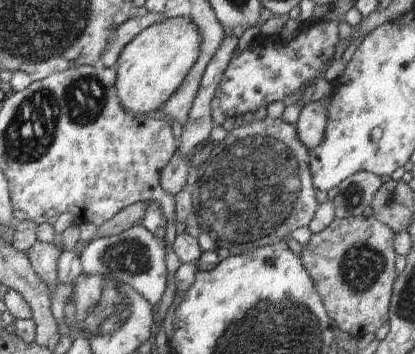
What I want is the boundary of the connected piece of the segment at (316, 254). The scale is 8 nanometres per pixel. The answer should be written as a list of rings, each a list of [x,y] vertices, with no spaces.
[[[375,215],[350,218],[335,218],[329,226],[312,233],[306,246],[302,246],[300,260],[314,282],[328,316],[337,324],[338,332],[361,338],[367,333],[376,333],[388,320],[390,298],[396,280],[396,251],[394,233]]]

